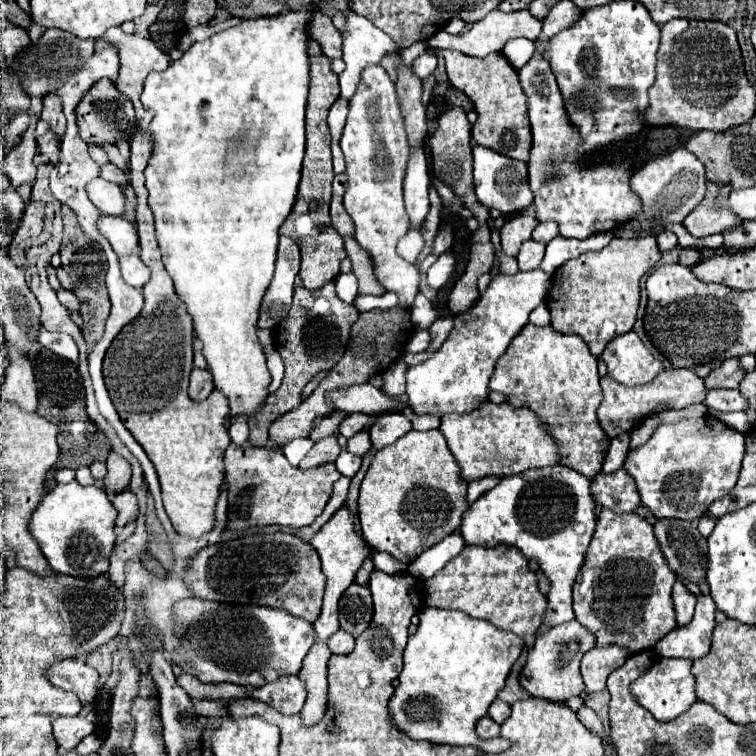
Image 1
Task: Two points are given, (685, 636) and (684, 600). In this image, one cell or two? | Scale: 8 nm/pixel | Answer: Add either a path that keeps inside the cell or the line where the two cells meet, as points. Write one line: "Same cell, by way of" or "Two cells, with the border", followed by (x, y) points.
Two cells, with the border (679, 626), (686, 626), (687, 624), (689, 624), (691, 620), (693, 620), (693, 616), (695, 615), (695, 606), (697, 605), (698, 597)

